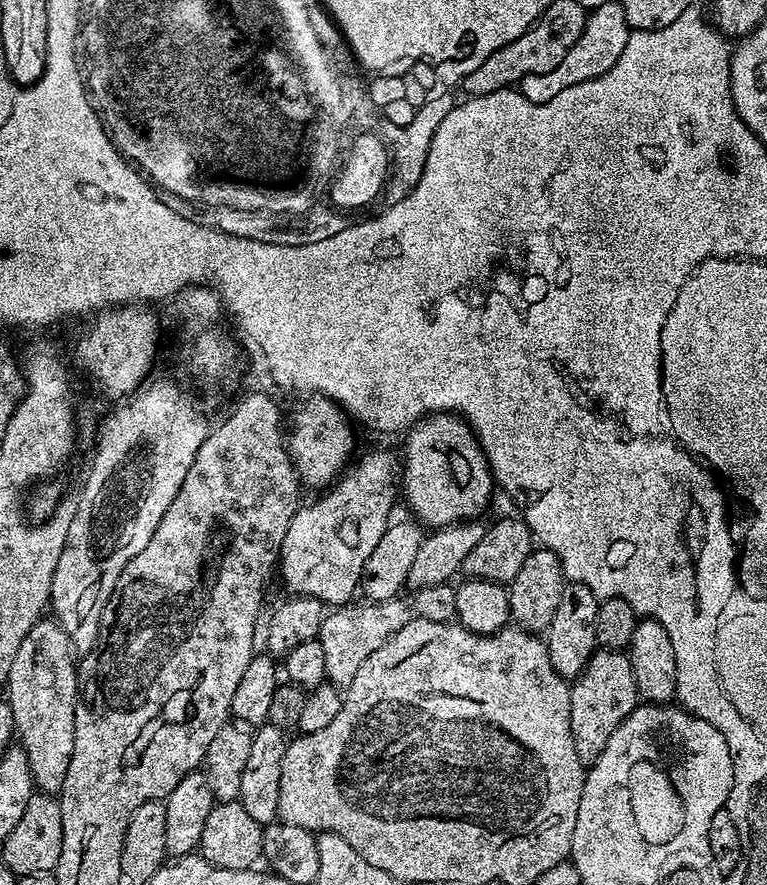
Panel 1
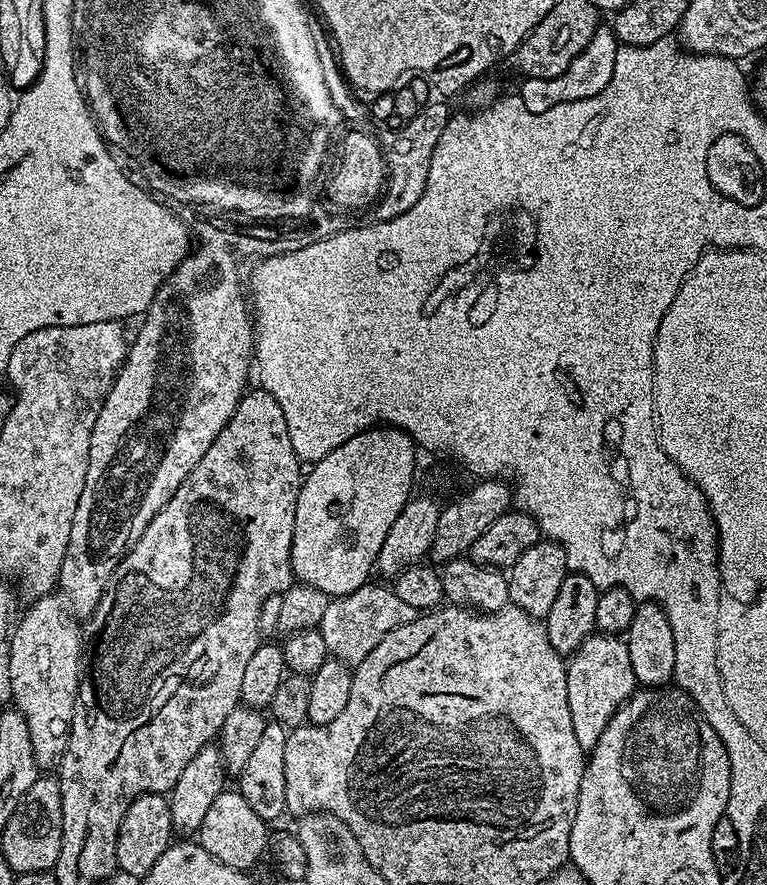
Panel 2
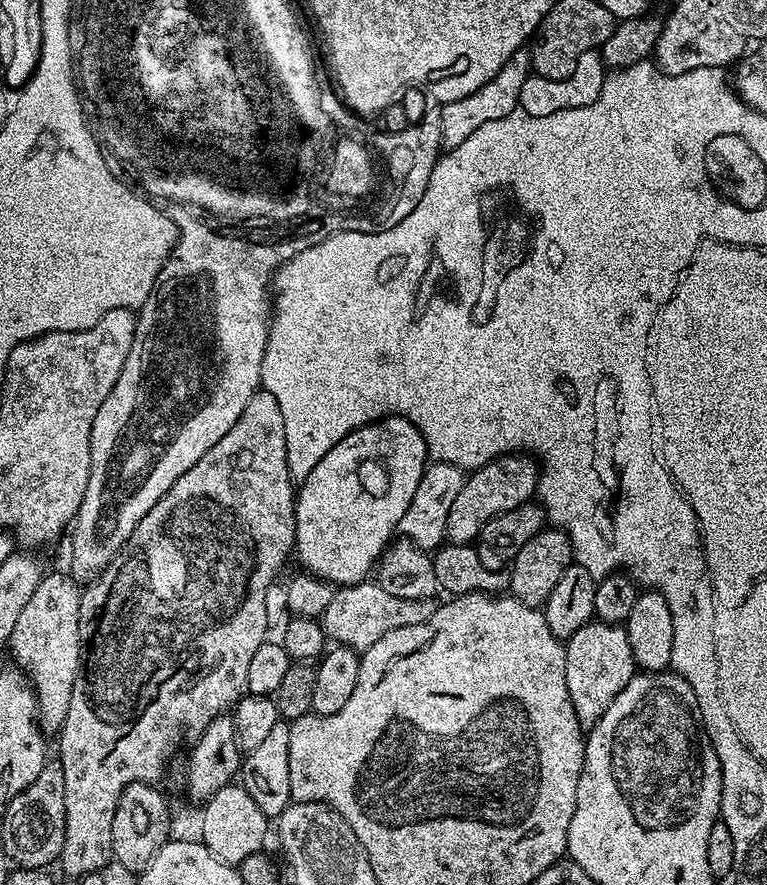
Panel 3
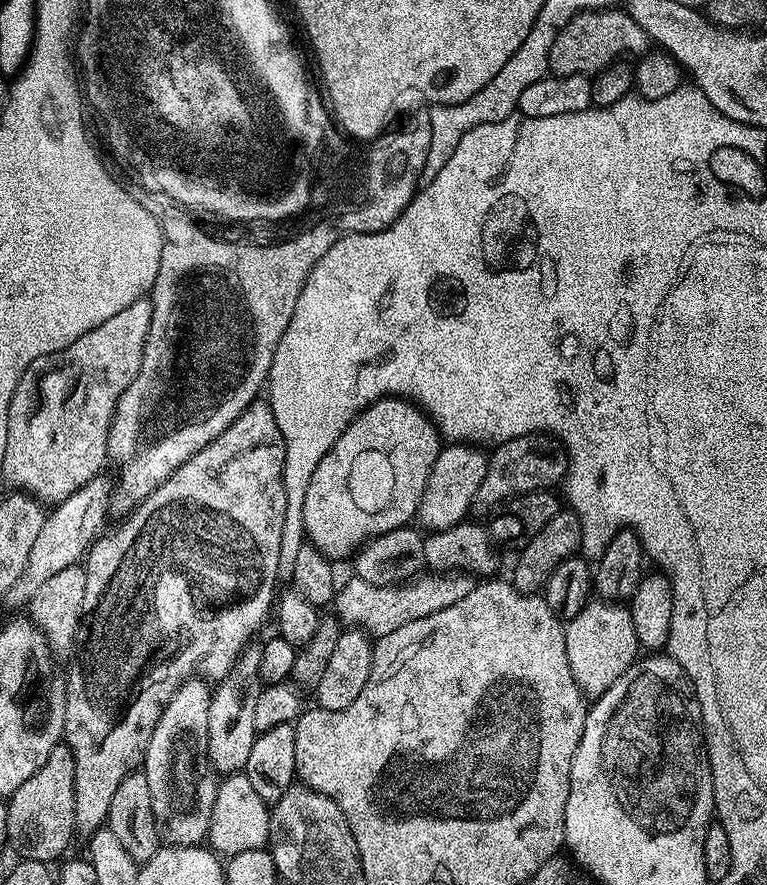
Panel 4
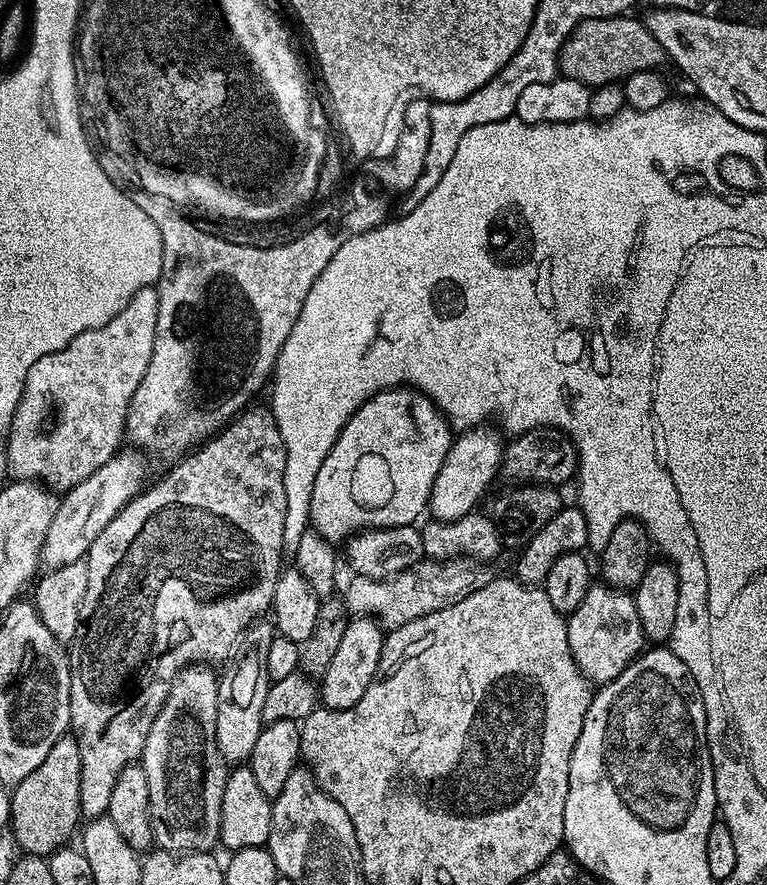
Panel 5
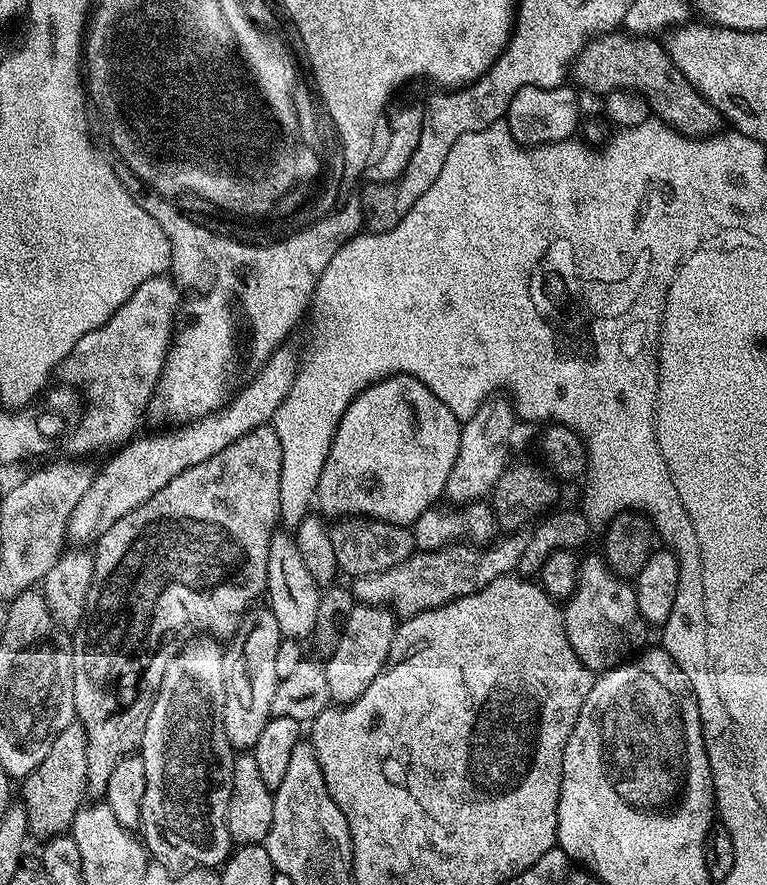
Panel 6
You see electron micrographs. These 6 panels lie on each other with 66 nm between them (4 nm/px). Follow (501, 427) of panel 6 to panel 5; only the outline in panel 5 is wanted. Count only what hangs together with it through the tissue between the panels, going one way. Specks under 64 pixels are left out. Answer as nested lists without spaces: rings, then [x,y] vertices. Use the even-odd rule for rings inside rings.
[[[477,426],[469,428],[461,431],[453,439],[452,449],[446,454],[446,458],[442,462],[442,470],[438,470],[438,474],[434,478],[434,486],[430,490],[427,511],[430,513],[431,519],[457,520],[462,518],[467,512],[473,511],[479,505],[476,503],[479,502],[480,495],[487,490],[495,474],[497,476],[504,457],[506,444],[503,439],[500,441],[501,433],[499,431],[496,433],[494,429],[488,427]]]

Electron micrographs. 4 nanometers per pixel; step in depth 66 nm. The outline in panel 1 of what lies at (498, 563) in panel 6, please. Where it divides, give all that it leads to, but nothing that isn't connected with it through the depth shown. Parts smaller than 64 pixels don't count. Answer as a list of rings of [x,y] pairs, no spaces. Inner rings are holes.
[[[404,598],[394,600],[368,600],[364,604],[349,602],[325,615],[318,639],[322,642],[322,651],[326,658],[327,683],[341,690],[347,690],[354,682],[354,674],[358,674],[358,666],[382,646],[402,626],[406,626],[414,613],[409,601]]]

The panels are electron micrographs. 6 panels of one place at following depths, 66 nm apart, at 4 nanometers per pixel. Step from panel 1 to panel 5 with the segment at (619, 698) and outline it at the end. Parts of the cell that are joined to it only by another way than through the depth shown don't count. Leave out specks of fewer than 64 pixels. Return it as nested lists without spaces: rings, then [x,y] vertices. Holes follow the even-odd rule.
[[[593,583],[576,610],[567,617],[570,654],[589,685],[609,684],[640,655],[646,641],[638,618],[635,599],[627,591]]]

